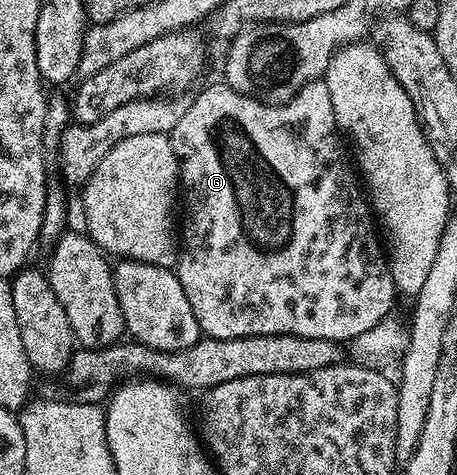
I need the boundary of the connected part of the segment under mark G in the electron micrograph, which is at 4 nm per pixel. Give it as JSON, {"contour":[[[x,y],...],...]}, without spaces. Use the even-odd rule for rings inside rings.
{"contour":[[[324,78],[303,85],[296,97],[285,103],[263,103],[259,99],[254,99],[252,95],[239,93],[224,82],[218,81],[214,87],[199,92],[194,97],[193,104],[190,102],[186,106],[179,121],[173,126],[171,138],[179,164],[183,203],[185,199],[185,220],[182,223],[180,220],[179,223],[179,254],[175,270],[183,285],[183,293],[187,293],[187,301],[191,301],[195,321],[199,321],[202,332],[208,338],[298,335],[323,337],[344,344],[359,337],[359,333],[367,333],[367,329],[379,325],[379,321],[383,321],[394,310],[393,299],[396,300],[398,294],[389,272],[389,260],[383,250],[378,228],[375,226],[371,204],[359,182],[359,175],[351,162],[350,152],[343,142],[343,135],[335,117],[335,108],[331,106],[331,93],[327,90]]]}

